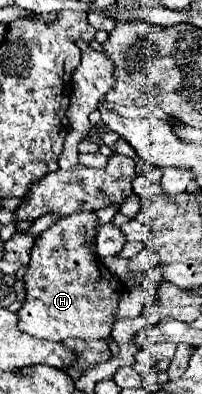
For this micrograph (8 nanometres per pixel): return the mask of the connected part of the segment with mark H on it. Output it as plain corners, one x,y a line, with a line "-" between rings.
76,212
72,216
60,218
48,230
40,234
36,246
30,252
28,272
24,274
26,284
26,300
18,314
18,328
30,336
64,342
66,338
80,338
80,340
106,340
112,334
116,322
118,302
124,294
124,284
118,276
114,276
96,254
96,234
98,234
98,216
96,212

